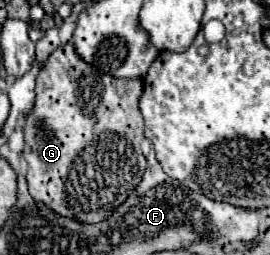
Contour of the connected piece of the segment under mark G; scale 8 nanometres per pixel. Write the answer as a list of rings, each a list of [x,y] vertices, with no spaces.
[[[67,42],[63,46],[59,46],[55,52],[49,54],[49,58],[45,60],[39,76],[37,76],[37,86],[35,86],[35,104],[33,110],[29,112],[27,120],[25,120],[25,148],[23,148],[23,158],[27,162],[27,184],[29,184],[29,194],[35,200],[41,200],[43,204],[49,204],[49,208],[53,208],[55,212],[61,212],[63,216],[75,216],[79,222],[101,222],[105,220],[105,216],[109,216],[121,202],[125,202],[125,198],[133,192],[133,188],[137,188],[137,184],[141,182],[141,176],[145,172],[147,160],[141,152],[141,142],[143,142],[143,116],[139,112],[139,98],[143,92],[143,84],[141,78],[113,78],[109,74],[99,72],[95,66],[87,64],[75,50],[73,42]]]

